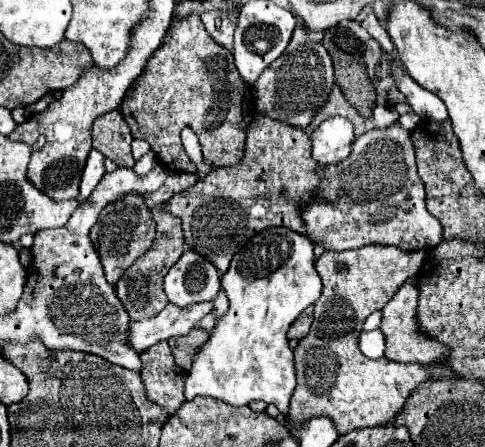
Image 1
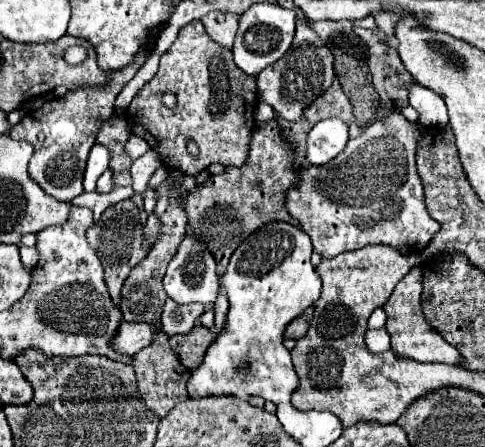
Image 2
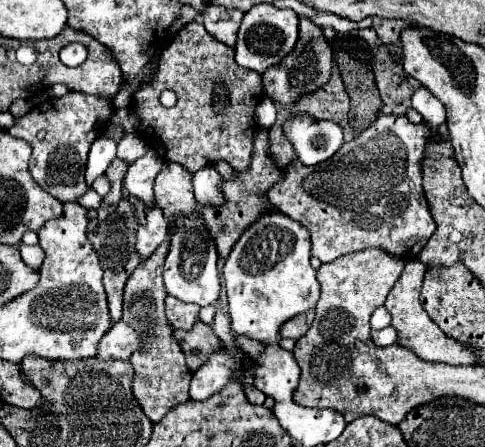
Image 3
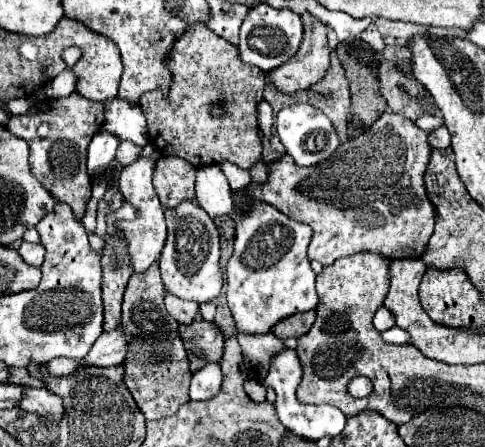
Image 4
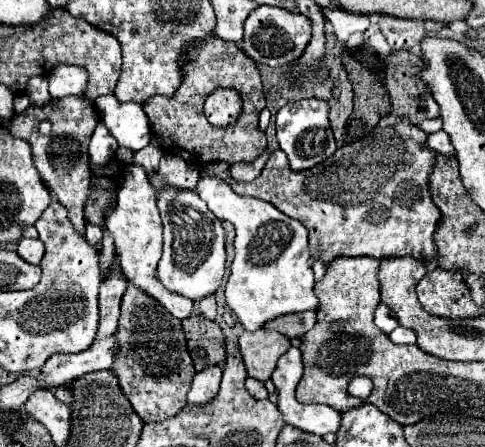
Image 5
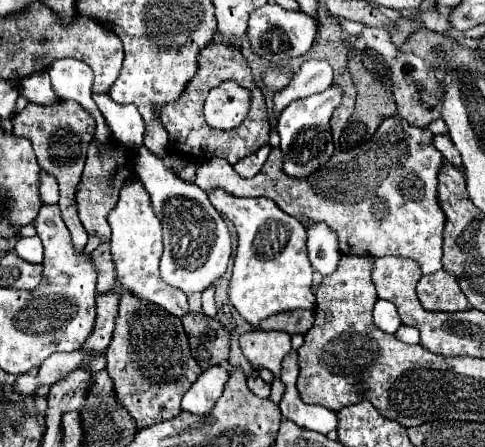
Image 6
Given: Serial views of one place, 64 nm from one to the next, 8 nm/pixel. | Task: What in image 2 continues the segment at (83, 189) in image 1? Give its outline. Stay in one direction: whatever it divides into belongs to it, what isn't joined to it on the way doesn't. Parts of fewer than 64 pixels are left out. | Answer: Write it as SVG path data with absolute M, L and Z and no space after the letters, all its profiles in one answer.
M96 144L96 146L90 150L88 164L86 164L86 172L84 172L84 190L86 190L86 192L96 190L96 180L98 180L98 178L102 176L102 172L108 168L108 162L110 162L110 152L108 152L108 148Z

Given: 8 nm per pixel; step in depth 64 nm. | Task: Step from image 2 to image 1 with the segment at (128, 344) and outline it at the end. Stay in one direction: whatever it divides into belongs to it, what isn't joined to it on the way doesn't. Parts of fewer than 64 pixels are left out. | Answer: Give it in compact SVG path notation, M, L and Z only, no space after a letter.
M212 302L192 304L188 308L176 308L174 304L168 304L158 316L132 322L130 344L138 352L142 352L162 340L184 336L192 328L196 328L198 322L212 310L214 310Z

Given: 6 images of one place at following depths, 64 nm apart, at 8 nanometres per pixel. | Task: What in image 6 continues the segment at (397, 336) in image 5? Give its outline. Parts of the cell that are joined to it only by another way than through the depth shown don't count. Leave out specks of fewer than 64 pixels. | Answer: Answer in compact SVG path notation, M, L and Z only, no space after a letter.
M400 326L394 334L400 342L406 342L406 344L418 344L420 342L420 336L418 336L418 330L412 328L412 326Z

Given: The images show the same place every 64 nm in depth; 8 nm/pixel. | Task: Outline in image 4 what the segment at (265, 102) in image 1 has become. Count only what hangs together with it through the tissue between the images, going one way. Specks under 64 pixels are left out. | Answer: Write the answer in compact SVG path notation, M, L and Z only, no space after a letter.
M302 14L302 24L304 24L304 40L300 44L300 52L296 52L296 56L292 56L292 60L288 60L288 64L282 64L280 68L274 68L272 72L268 72L268 78L272 80L276 90L282 94L294 94L298 90L306 90L306 88L314 86L316 82L320 82L324 78L324 74L330 66L330 48L326 42L326 26L322 22L318 22L316 18L312 18L310 14Z

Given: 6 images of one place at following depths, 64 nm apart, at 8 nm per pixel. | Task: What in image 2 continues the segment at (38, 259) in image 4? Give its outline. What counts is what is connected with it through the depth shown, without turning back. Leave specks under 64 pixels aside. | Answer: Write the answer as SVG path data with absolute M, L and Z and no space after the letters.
M20 246L20 260L22 260L24 268L34 268L34 264L38 264L38 250Z

